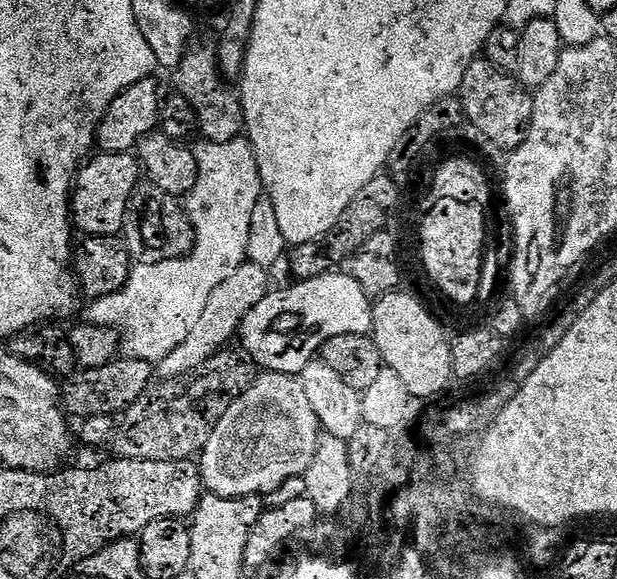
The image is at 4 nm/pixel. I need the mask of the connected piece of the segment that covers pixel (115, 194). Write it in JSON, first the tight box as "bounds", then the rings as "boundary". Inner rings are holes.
{"bounds":[70,152,142,236],"boundary":[[[100,152],[89,157],[81,165],[70,195],[70,218],[75,229],[84,236],[119,235],[123,231],[127,204],[141,182],[142,167],[131,153],[105,154]]]}

